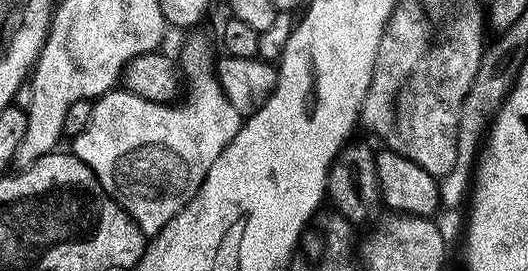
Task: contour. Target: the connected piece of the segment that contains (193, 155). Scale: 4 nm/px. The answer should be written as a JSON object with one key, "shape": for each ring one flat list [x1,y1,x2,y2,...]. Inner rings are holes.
{"shape":[[196,35,185,45,184,51,188,54,188,60,182,63,182,71,186,76,187,90,188,87,192,90,189,99,155,103,131,91,113,89,93,102,90,125,86,125,86,129,82,129,82,133,71,140,71,154,77,155,95,173,105,193,124,208,125,213,142,229,145,237,157,235,194,198,210,165,214,165,226,145,234,141,242,122,238,109,230,105,220,87,213,64,208,64,207,41]]}

